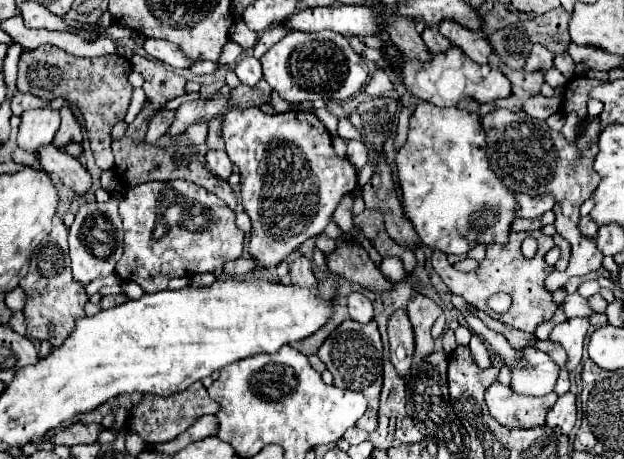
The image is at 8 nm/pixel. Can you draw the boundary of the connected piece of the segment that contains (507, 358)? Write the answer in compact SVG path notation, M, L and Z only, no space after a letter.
M453 296L451 302L453 302L455 308L463 314L469 330L473 330L473 332L495 352L495 356L501 360L503 366L509 366L509 368L511 368L511 382L509 382L509 386L511 386L511 390L513 390L515 394L521 394L521 396L545 396L545 394L553 392L553 386L555 386L555 382L557 382L557 376L559 376L559 370L561 370L561 368L551 360L549 354L545 354L545 352L541 352L541 350L537 350L537 348L515 350L513 346L509 346L509 342L505 340L505 336L501 336L501 334L497 334L497 332L491 332L491 330L479 320L477 308L473 308L469 302L465 302L465 298Z

